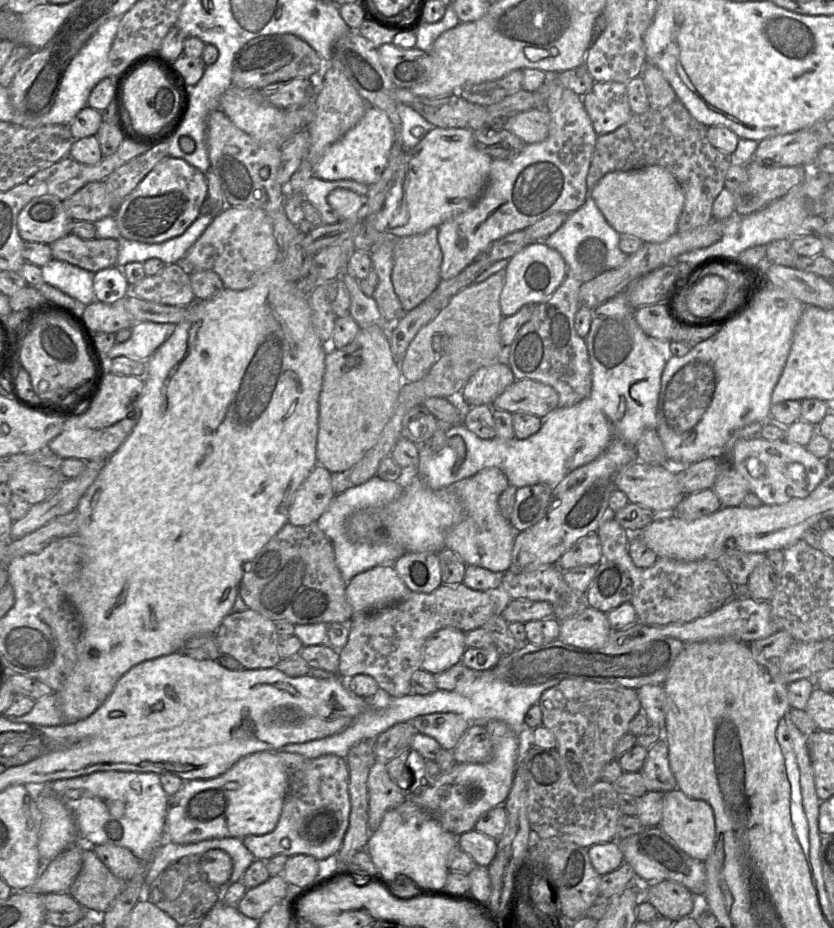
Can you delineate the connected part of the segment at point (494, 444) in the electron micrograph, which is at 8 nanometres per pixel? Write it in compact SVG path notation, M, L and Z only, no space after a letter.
M624 292L618 293L612 298L608 299L604 303L600 304L592 310L591 326L587 336L585 337L589 360L592 370L592 386L589 395L580 402L570 407L557 407L548 416L543 419L541 428L532 436L526 439L517 439L515 437L502 440L502 439L481 439L473 432L471 432L464 424L453 425L447 431L447 444L441 450L435 451L430 447L430 440L419 447L419 461L418 461L418 476L425 482L425 484L432 490L439 490L446 488L453 483L460 482L464 479L470 478L485 468L497 467L502 470L510 485L520 488L528 485L534 485L538 483L545 483L555 488L565 476L576 468L590 463L596 459L607 447L612 438L621 438L632 445L636 445L638 439L646 429L655 429L658 397L661 387L661 375L665 367L668 354L666 352L666 344L669 341L651 339L646 335L639 327L635 320L635 308L628 302Z

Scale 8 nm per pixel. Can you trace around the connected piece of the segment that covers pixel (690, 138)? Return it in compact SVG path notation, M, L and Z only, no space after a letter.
M678 100L661 110L650 108L642 114L632 114L623 126L611 133L597 136L586 178L588 196L597 182L608 173L660 166L674 175L684 192L684 206L677 222L678 232L693 230L709 223L713 220L713 203L723 190L725 175L735 159L732 154L719 150L709 142L707 128L696 121Z

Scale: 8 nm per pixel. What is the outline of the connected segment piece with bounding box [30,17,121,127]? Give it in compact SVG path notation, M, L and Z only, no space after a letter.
M111 18L102 23L73 57L66 68L52 108L46 115L31 122L31 125L38 127L54 124L70 125L79 111L87 106L92 89L102 79L109 77L109 52L118 30L120 18Z

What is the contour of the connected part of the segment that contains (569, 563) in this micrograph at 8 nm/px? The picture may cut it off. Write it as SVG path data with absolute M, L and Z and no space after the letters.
M596 532L576 542L558 560L557 567L567 571L579 566L597 566L603 561L602 547Z

